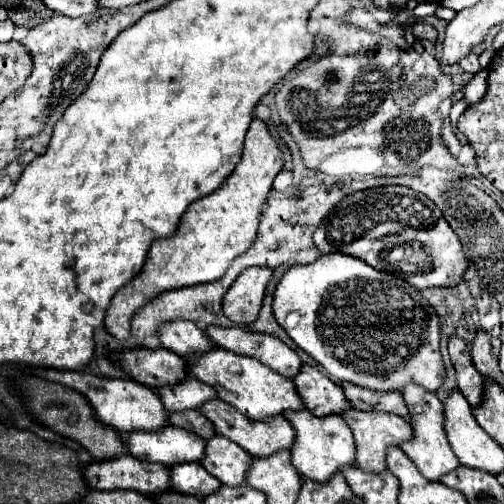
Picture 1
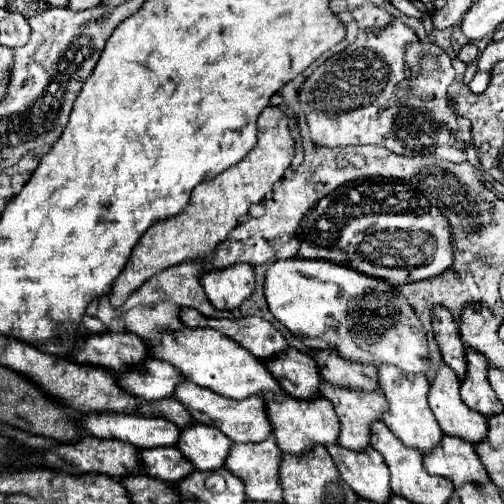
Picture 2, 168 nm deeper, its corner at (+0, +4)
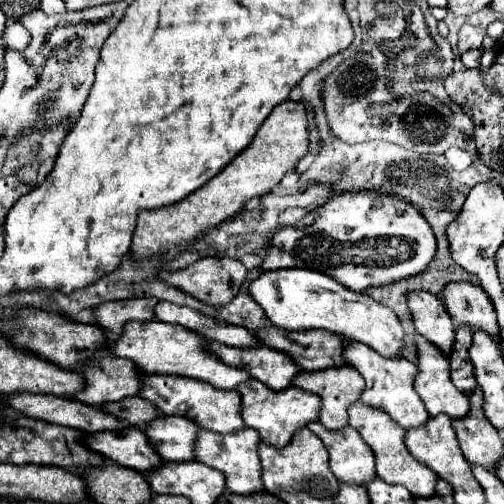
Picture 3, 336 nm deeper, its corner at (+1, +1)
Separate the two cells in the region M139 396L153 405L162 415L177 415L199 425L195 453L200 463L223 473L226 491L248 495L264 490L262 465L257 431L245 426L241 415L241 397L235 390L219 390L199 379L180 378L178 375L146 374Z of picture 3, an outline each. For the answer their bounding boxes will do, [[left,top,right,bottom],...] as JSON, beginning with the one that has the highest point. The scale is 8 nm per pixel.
[[139,374,245,433],[195,427,264,495]]

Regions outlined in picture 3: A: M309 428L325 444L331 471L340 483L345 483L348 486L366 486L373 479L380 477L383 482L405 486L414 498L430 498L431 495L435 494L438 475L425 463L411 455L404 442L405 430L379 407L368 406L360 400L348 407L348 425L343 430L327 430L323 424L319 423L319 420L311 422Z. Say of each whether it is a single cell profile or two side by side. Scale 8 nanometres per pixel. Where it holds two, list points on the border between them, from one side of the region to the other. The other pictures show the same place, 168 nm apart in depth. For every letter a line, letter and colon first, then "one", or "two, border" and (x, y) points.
A: two, border (348, 424), (355, 429), (372, 451), (374, 455), (374, 473), (377, 476)

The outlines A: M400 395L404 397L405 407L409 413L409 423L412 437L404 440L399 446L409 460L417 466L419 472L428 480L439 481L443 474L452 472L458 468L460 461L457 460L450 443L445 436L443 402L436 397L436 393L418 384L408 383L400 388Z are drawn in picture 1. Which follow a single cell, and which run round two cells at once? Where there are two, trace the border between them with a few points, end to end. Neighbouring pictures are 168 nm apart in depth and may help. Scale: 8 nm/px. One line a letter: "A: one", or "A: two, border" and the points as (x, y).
A: one

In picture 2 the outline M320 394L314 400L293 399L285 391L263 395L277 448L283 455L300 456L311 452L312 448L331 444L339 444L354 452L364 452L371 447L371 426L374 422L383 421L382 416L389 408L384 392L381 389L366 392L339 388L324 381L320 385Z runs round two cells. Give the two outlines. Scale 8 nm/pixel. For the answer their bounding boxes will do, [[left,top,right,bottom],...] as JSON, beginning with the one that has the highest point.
[[320,381,389,452],[263,391,340,456]]

